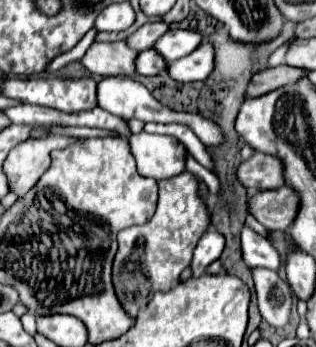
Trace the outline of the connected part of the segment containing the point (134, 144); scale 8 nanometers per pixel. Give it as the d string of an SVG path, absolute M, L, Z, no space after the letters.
M138 133L128 137L128 145L138 173L144 177L162 181L180 175L186 169L186 147L174 137Z

